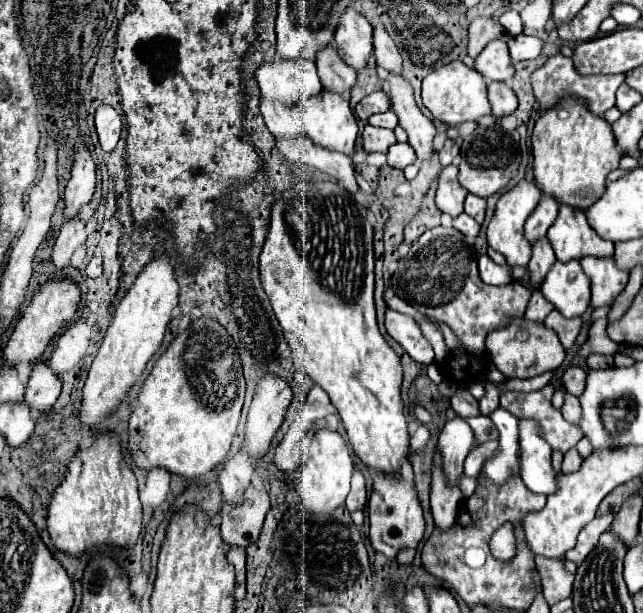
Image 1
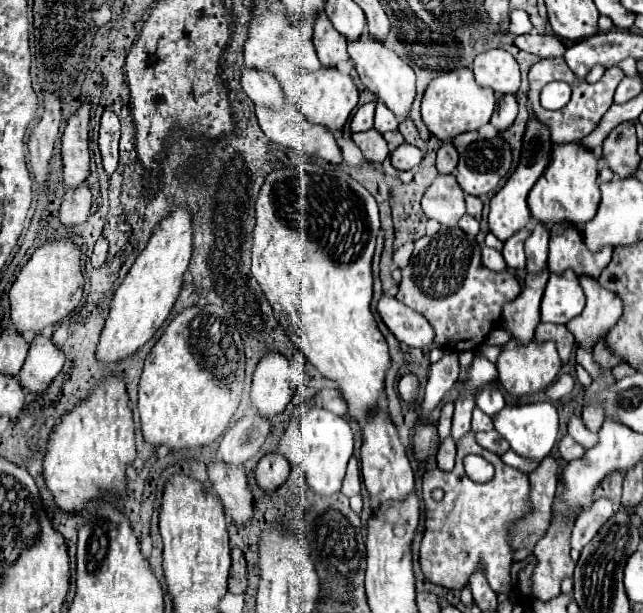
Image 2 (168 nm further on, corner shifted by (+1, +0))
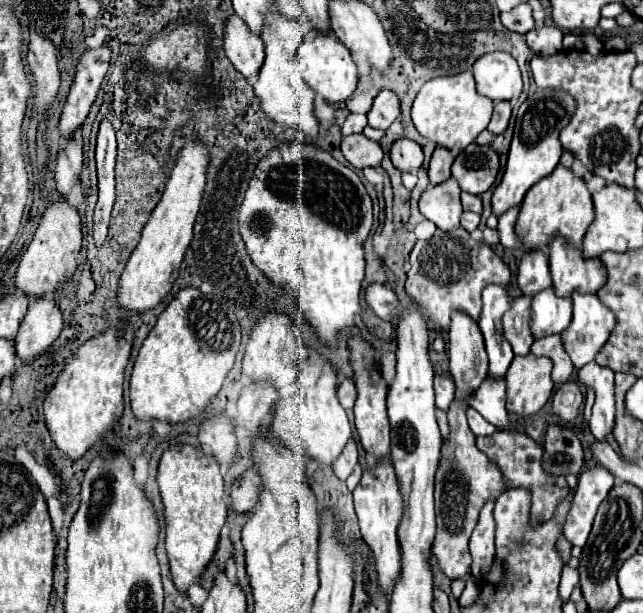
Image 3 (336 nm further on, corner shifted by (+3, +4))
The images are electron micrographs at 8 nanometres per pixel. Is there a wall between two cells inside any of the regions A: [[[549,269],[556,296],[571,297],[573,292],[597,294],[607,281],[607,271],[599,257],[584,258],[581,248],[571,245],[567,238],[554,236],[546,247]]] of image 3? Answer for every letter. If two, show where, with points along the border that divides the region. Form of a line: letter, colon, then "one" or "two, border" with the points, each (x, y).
A: one

